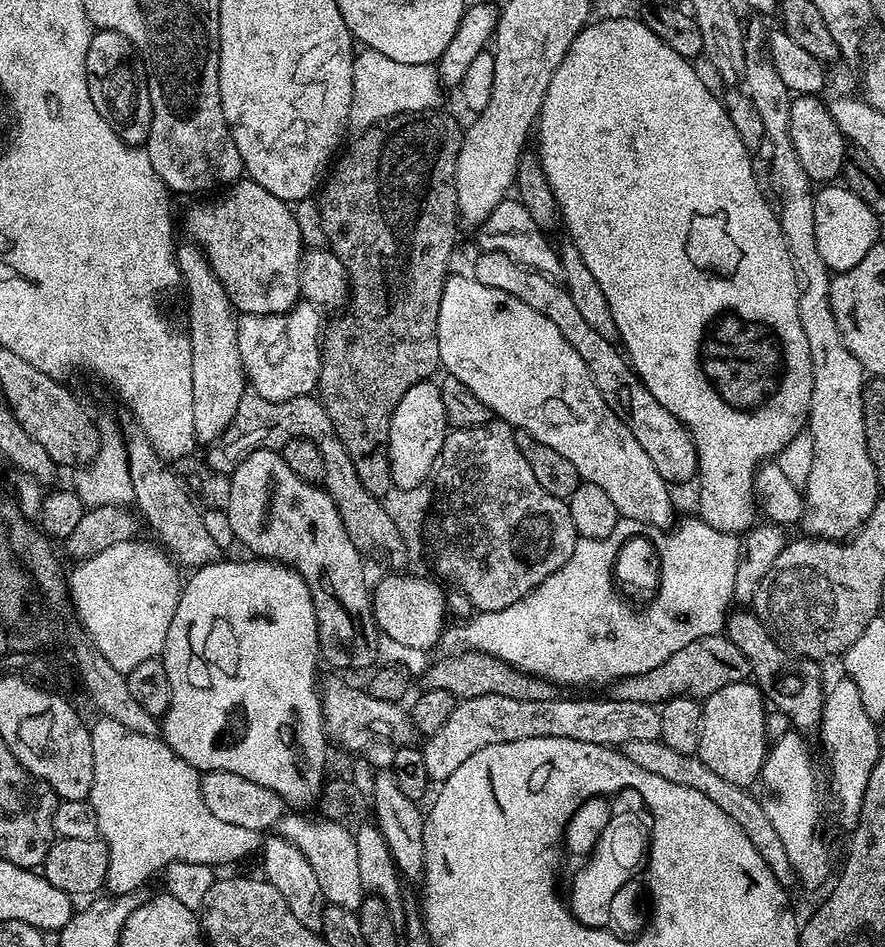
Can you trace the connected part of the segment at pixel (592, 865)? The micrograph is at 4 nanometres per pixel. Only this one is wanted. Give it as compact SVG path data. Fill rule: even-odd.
M619 811L611 815L586 864L572 880L568 910L579 924L605 929L611 923L610 903L619 888L633 881L636 870L645 865L649 846L648 830L639 816Z

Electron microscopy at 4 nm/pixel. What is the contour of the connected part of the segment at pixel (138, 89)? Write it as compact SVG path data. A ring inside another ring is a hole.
M97 31L90 42L90 50L86 50L86 78L90 98L94 102L98 114L102 114L102 118L106 118L106 122L112 127L114 134L118 134L118 138L122 138L122 142L127 144L143 145L150 134L152 107L148 93L148 75L144 73L144 63L140 61L136 47L126 38L122 38L122 34Z

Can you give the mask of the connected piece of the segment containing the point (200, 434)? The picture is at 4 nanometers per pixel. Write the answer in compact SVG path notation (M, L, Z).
M191 242L176 244L176 265L180 271L180 284L188 295L188 328L186 335L190 342L190 379L194 388L194 434L201 445L210 446L230 426L234 414L238 412L238 402L242 402L246 391L246 377L242 358L238 354L236 337L237 313L228 301L222 282L214 274L203 250Z

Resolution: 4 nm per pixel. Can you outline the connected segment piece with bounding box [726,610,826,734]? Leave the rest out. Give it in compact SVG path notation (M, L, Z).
M752 610L729 611L726 635L730 642L734 642L734 646L742 650L742 654L746 654L752 667L751 679L764 693L765 701L775 711L786 714L793 729L804 734L808 734L811 728L812 731L819 729L826 695L826 683L820 677L821 665L815 660L793 656L791 652L781 648L780 643L768 633L768 627Z

